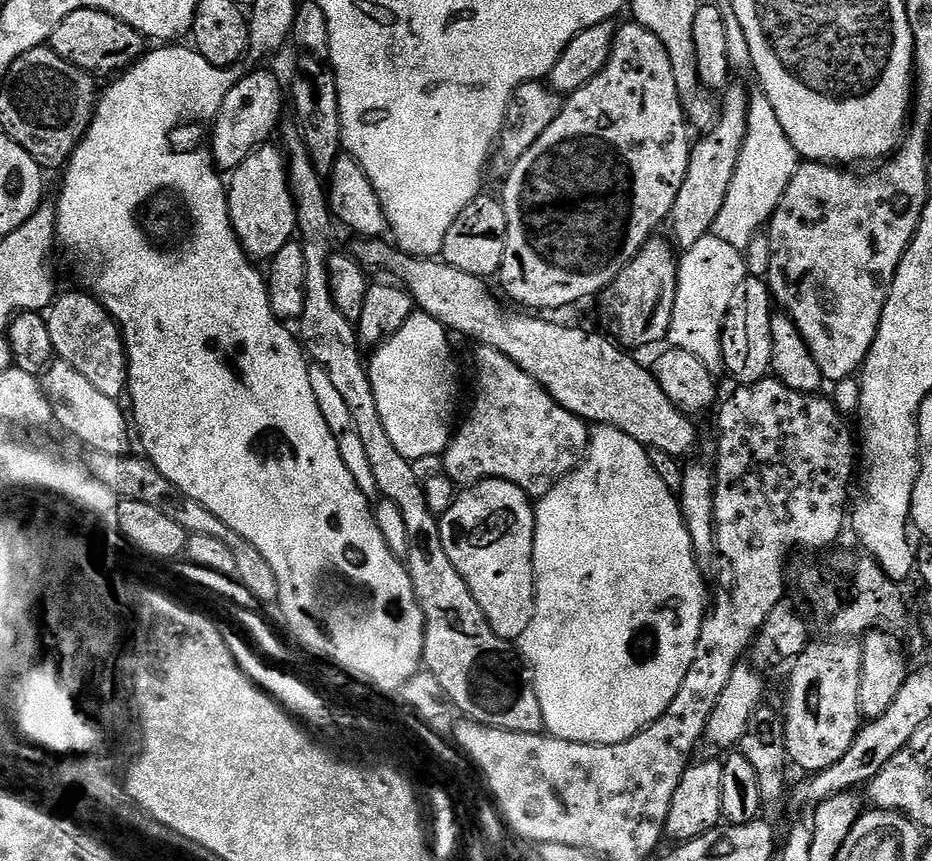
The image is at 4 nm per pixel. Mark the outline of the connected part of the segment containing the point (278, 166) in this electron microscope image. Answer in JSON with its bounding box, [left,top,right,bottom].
[226,142,297,262]

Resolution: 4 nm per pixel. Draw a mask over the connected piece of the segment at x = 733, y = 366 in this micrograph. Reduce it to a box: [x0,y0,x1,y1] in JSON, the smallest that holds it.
[723,275,774,385]

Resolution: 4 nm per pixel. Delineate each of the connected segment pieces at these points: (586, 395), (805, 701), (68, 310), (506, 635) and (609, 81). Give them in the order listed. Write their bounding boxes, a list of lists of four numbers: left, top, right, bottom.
[[350,238,696,458],[782,638,864,774],[47,291,128,399],[439,480,536,641],[498,22,693,310]]

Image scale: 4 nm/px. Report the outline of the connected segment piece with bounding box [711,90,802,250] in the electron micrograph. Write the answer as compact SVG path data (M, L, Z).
M756 90L751 93L748 102L748 121L746 122L746 142L742 142L742 154L738 154L738 166L734 170L734 178L730 182L730 190L726 190L726 202L722 206L718 218L714 218L711 235L722 238L730 246L748 250L752 239L761 235L762 229L772 219L778 202L782 202L782 194L786 194L786 186L790 186L790 178L794 178L797 168L802 163L801 156L796 153L790 138L786 138L786 130L782 130L782 122L778 122L778 114L774 114L774 106L770 106L770 98Z

